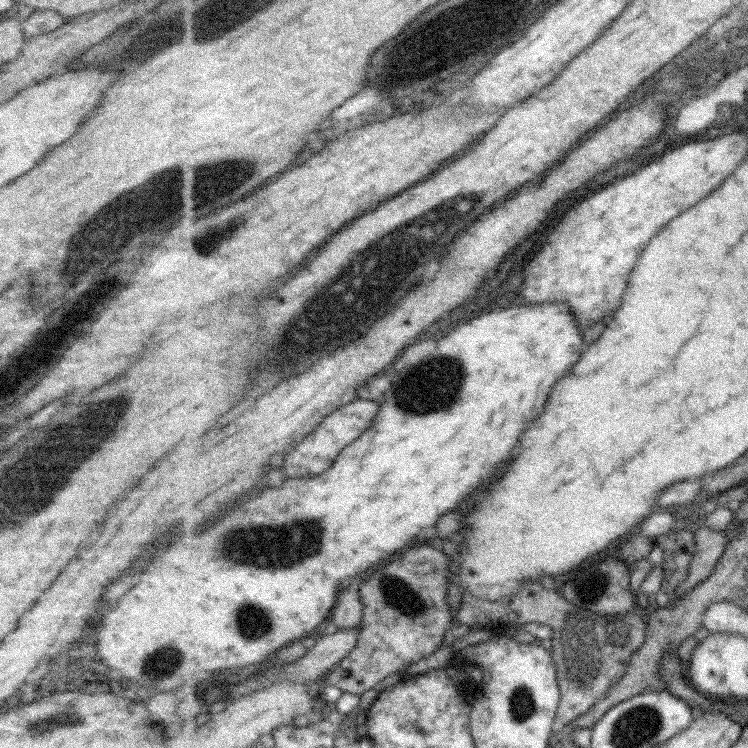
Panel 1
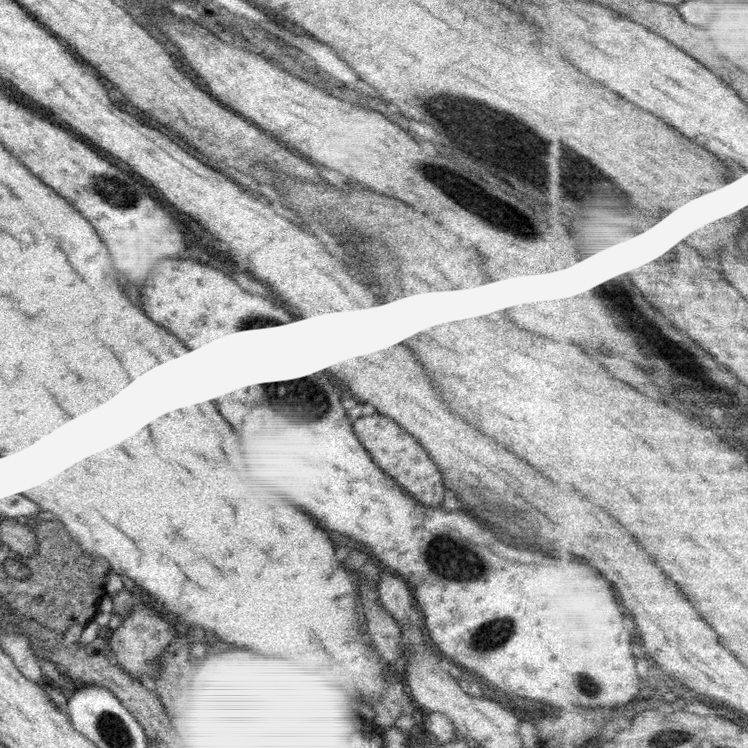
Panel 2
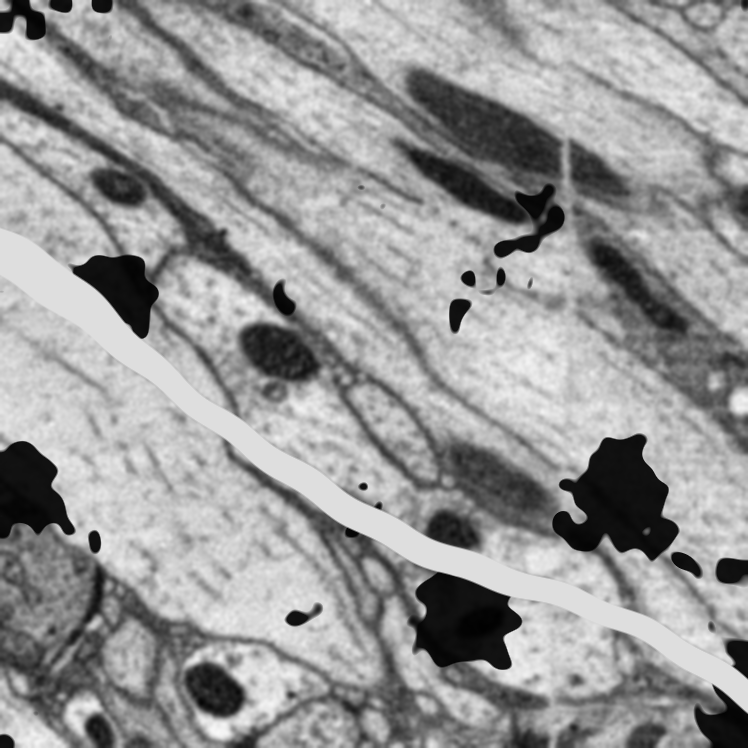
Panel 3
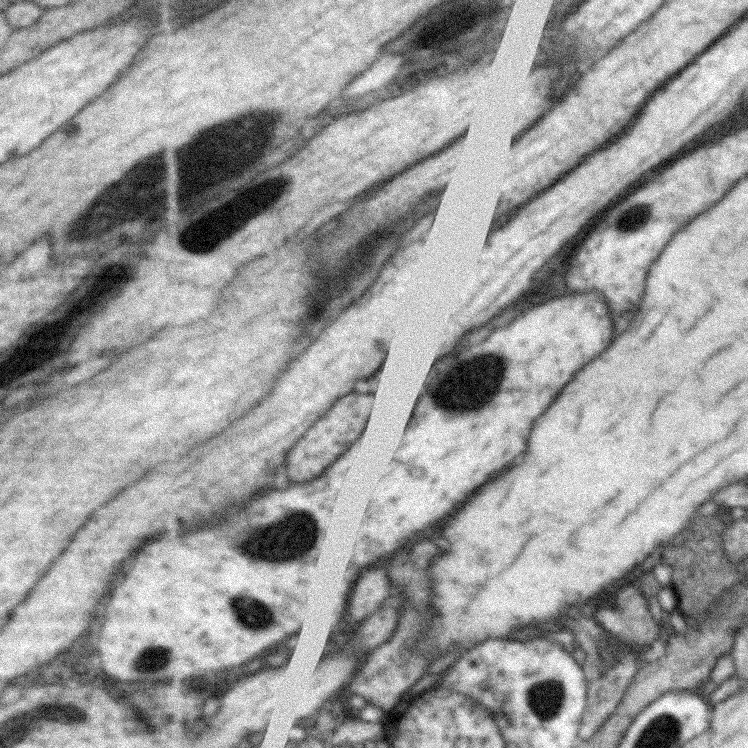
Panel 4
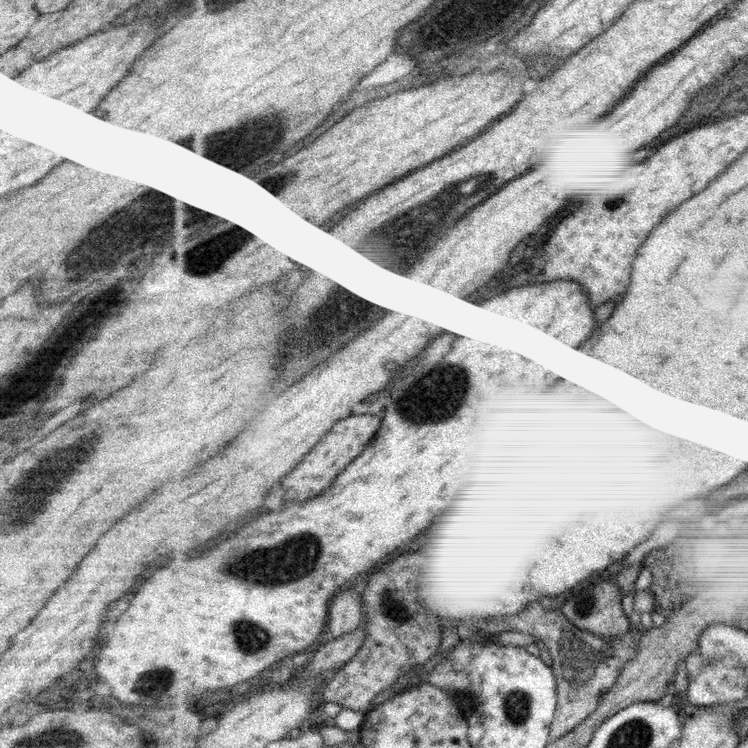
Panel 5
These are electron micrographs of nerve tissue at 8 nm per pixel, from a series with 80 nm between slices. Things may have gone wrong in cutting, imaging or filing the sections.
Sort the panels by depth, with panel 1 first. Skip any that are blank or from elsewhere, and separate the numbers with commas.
1, 5, 4, 2, 3

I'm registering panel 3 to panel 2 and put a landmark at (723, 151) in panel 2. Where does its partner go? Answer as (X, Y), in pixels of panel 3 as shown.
(734, 149)

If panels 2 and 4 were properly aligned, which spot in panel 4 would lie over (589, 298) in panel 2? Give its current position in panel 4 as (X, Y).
(150, 281)

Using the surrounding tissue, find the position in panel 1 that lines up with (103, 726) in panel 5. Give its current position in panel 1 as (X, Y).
(112, 707)

